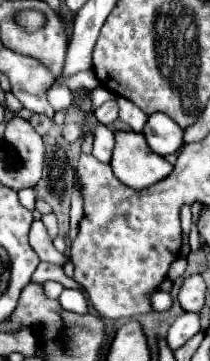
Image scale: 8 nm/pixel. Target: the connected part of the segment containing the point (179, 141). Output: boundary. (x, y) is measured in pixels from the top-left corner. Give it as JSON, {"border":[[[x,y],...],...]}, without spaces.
{"border":[[[151,114],[145,124],[145,138],[153,152],[159,156],[169,156],[181,150],[183,146],[183,130],[167,116],[167,114]]]}

